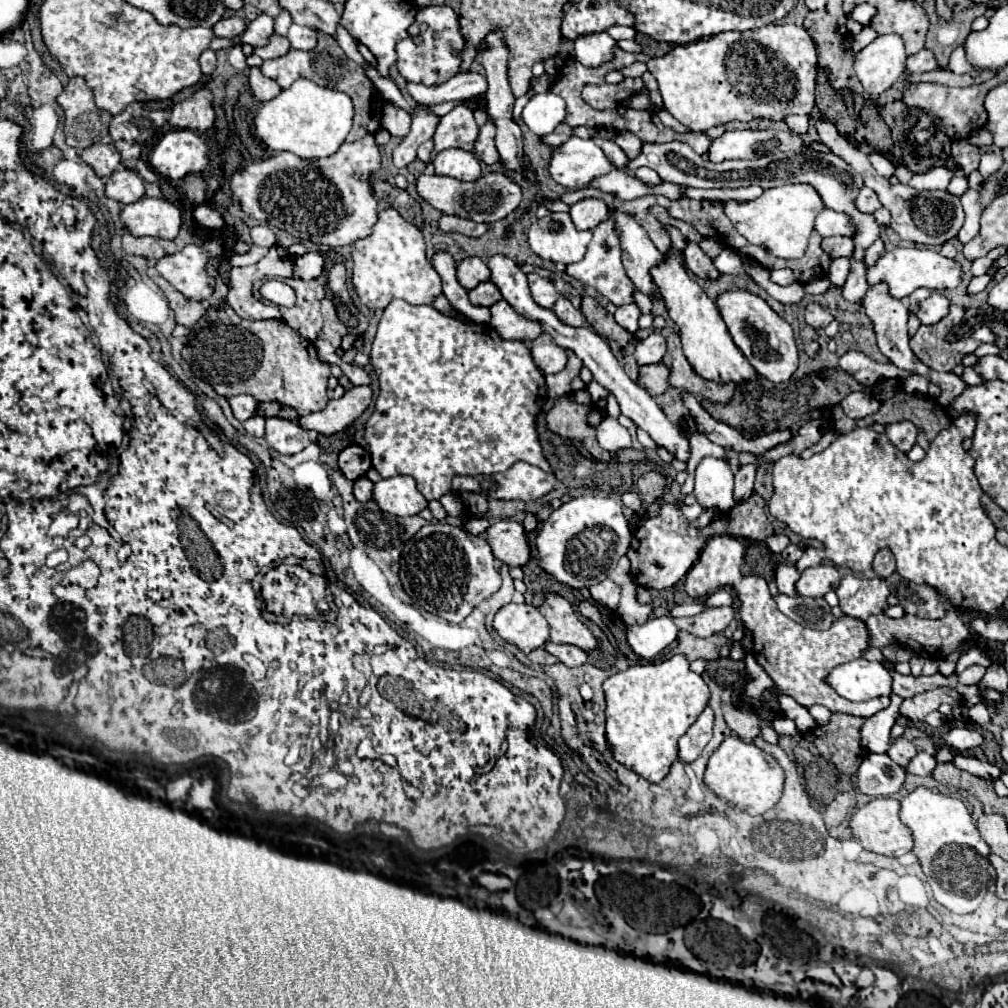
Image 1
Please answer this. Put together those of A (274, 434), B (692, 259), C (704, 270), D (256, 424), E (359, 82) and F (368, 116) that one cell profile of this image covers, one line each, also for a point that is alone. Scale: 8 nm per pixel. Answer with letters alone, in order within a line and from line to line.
A
B C
D
E F

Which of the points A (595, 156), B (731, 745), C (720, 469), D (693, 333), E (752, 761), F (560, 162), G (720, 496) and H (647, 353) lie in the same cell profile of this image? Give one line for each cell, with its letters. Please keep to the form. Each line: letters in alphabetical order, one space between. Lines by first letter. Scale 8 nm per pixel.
A F
B E
C G
D
H

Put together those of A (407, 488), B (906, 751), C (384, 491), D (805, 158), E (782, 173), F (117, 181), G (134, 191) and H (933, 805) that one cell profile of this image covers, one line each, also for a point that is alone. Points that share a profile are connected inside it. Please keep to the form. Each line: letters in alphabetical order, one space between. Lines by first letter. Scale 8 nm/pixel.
A C
B
D E
F G
H

